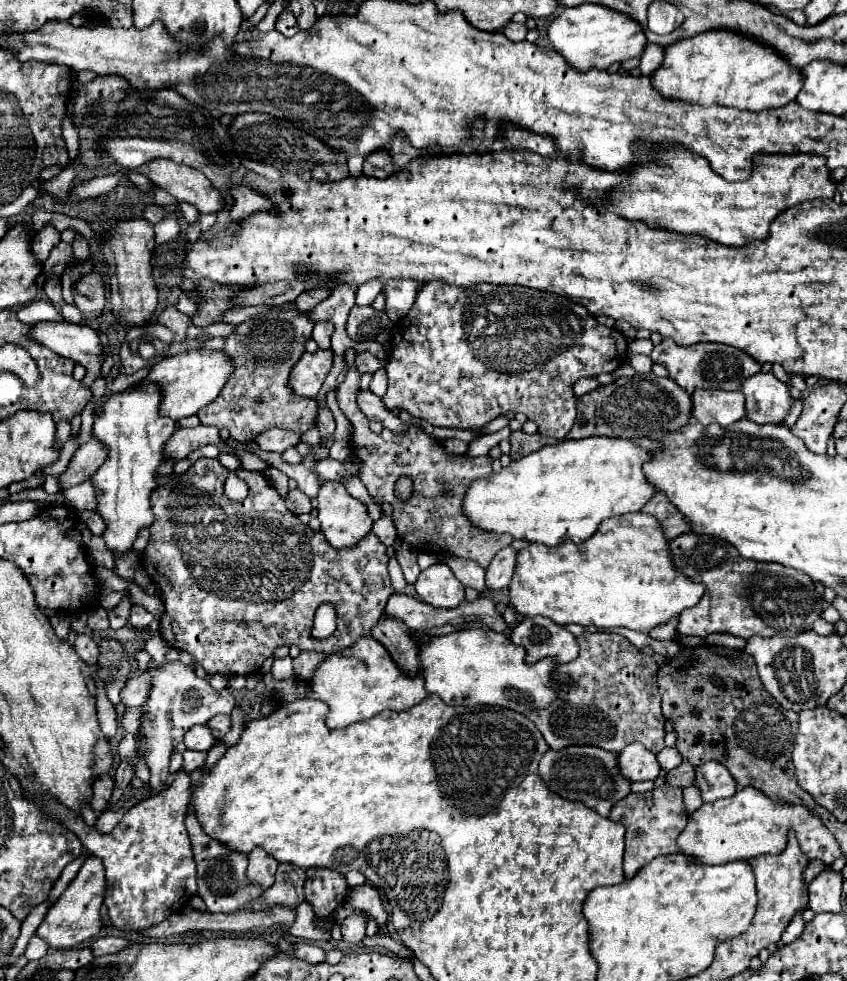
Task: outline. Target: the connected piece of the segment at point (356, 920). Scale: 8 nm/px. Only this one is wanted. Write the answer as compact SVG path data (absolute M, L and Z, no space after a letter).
M358 911L342 921L342 941L348 945L358 945L366 935L366 913Z

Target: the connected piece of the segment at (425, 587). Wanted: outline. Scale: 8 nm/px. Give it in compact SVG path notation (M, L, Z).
M436 563L424 569L414 589L424 603L440 609L454 609L464 601L464 585L444 563Z

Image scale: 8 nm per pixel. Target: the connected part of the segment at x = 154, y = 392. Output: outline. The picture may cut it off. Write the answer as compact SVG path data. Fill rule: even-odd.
M144 385L140 389L124 389L122 393L110 395L94 417L94 437L110 449L106 463L92 475L96 489L102 491L98 497L98 511L106 521L102 537L110 551L130 551L138 529L148 527L154 521L150 495L158 487L156 469L168 459L162 453L162 447L176 429L172 419L160 417L158 407L160 391L156 385Z

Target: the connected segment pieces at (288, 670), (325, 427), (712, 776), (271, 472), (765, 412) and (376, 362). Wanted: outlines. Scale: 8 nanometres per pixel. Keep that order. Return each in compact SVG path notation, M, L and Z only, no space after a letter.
M288 655L288 657L282 657L282 659L274 659L272 675L274 675L274 679L278 679L278 681L292 677L292 657Z
M320 407L318 409L318 423L316 423L318 431L320 431L320 437L330 443L332 441L332 435L334 435L334 429L336 429L336 421L332 417L332 411L328 407Z
M716 761L696 767L694 785L700 789L704 803L732 797L736 793L734 777L728 773L728 769L724 769L722 765L716 765Z
M268 466L263 473L267 478L270 479L274 487L276 487L280 496L285 499L290 491L288 486L288 476L284 474L281 470L272 466Z
M756 373L746 377L740 391L746 399L746 419L758 425L782 423L792 403L788 385L778 381L772 373Z
M356 351L356 359L354 359L354 365L360 373L374 373L378 369L384 367L384 361L378 359L376 355L372 355L370 351Z

